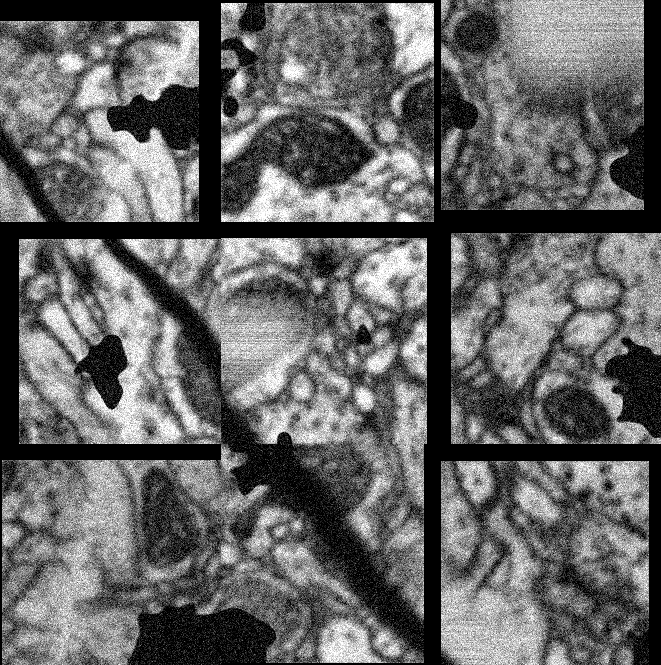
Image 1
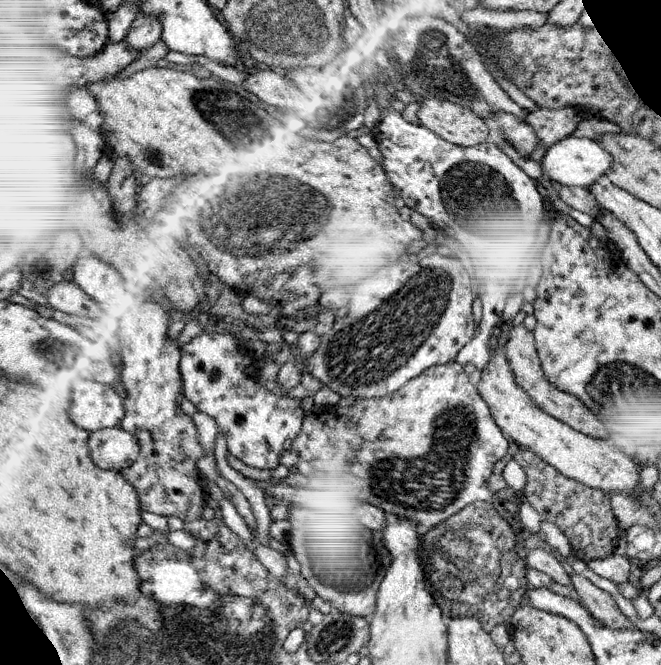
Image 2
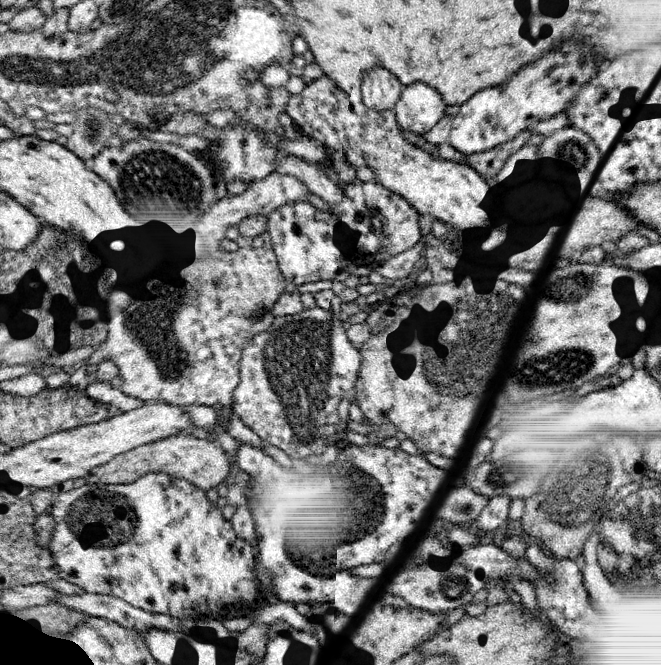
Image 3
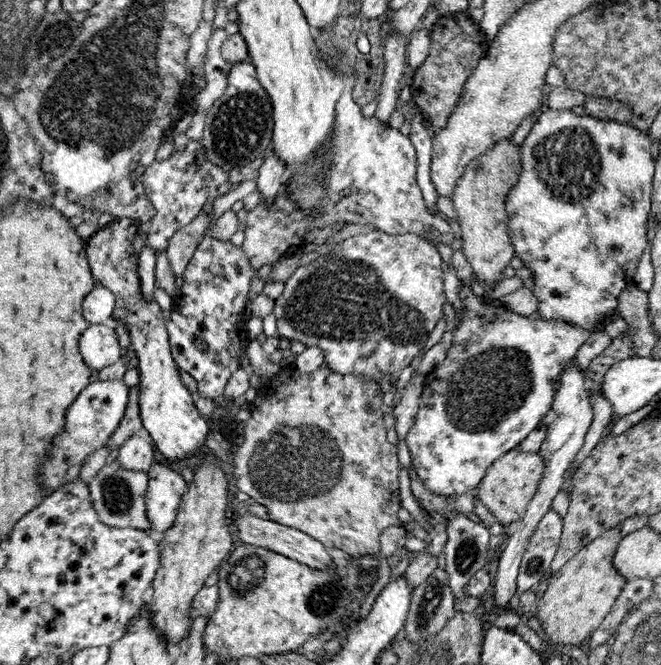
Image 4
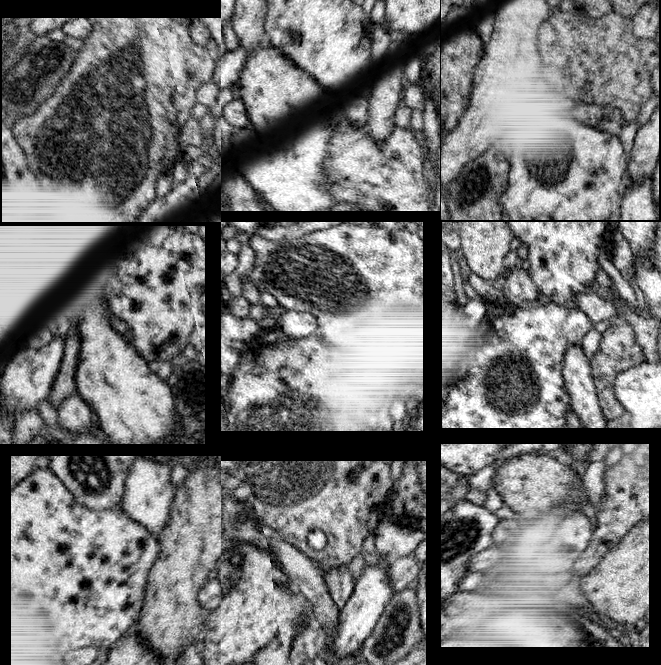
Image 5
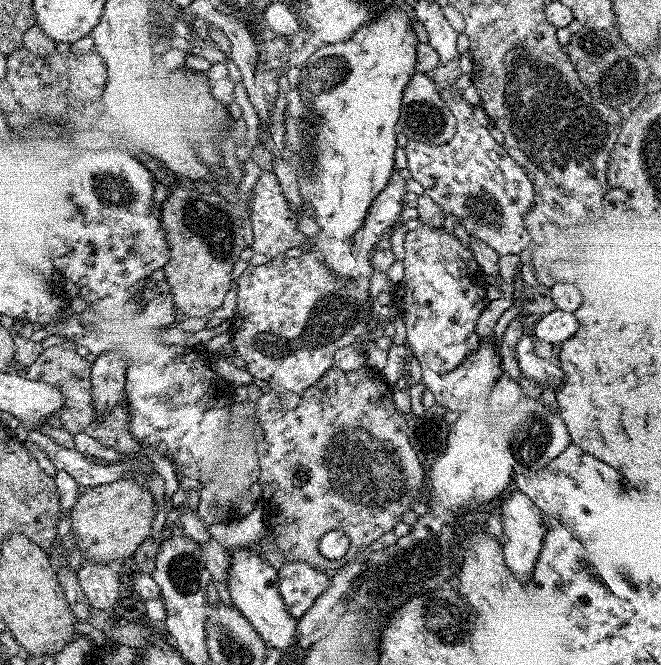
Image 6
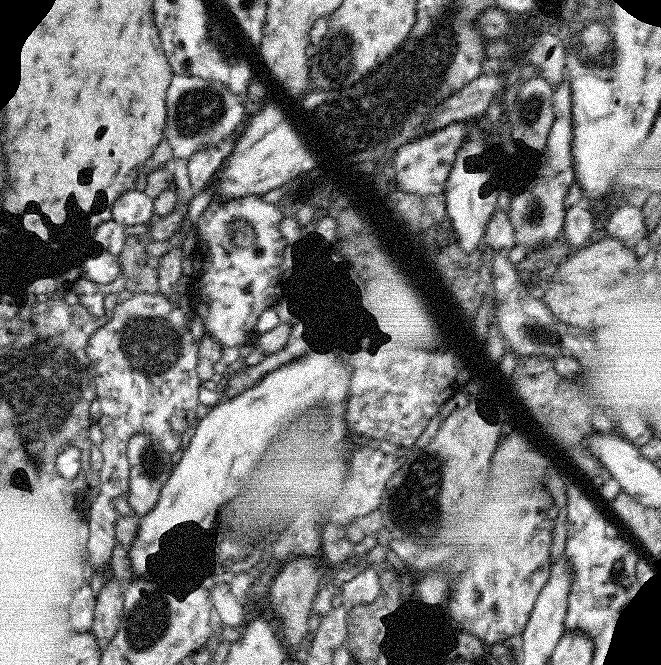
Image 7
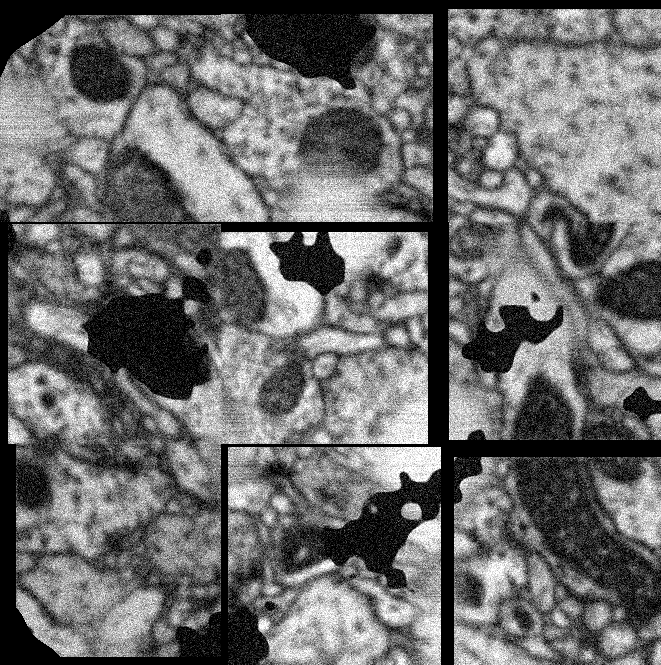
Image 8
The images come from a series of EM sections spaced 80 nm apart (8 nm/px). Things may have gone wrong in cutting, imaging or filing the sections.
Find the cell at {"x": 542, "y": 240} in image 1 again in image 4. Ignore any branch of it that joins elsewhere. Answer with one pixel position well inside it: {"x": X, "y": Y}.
{"x": 168, "y": 410}

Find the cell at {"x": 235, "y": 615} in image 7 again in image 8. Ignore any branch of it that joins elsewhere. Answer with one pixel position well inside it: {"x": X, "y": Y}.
{"x": 91, "y": 154}

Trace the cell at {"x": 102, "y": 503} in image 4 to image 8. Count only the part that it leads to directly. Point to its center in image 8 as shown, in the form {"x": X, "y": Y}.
{"x": 589, "y": 230}

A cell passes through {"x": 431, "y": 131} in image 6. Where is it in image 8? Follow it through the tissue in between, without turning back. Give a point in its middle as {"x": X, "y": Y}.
{"x": 214, "y": 110}

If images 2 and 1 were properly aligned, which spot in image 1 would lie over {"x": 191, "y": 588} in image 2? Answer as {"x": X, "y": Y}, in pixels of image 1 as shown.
{"x": 560, "y": 137}

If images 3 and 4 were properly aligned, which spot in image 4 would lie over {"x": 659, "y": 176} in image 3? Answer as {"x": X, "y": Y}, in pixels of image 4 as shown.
{"x": 115, "y": 616}

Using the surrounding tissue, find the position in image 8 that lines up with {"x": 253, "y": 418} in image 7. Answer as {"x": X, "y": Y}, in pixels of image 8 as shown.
{"x": 232, "y": 236}

